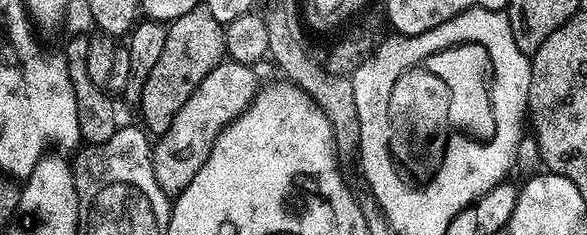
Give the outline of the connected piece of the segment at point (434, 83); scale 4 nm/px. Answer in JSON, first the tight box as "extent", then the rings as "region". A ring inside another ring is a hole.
{"extent":[387,55,497,175],"region":[[[431,55],[422,56],[422,59],[409,63],[408,67],[398,72],[396,77],[399,77],[399,81],[393,89],[393,97],[387,107],[389,119],[393,121],[393,125],[387,124],[388,159],[393,159],[397,167],[405,167],[405,175],[417,175],[417,171],[421,171],[421,159],[425,159],[425,155],[433,155],[433,151],[437,151],[437,143],[441,143],[441,159],[445,159],[445,151],[449,151],[450,143],[453,143],[454,139],[464,139],[468,143],[485,147],[486,144],[493,143],[497,137],[495,97],[493,93],[489,95],[491,63],[486,61],[484,67],[484,89],[485,97],[488,99],[491,128],[486,135],[481,135],[480,132],[472,131],[472,128],[465,127],[464,123],[458,123],[453,119],[454,90],[441,75],[434,72],[430,60]]]}

